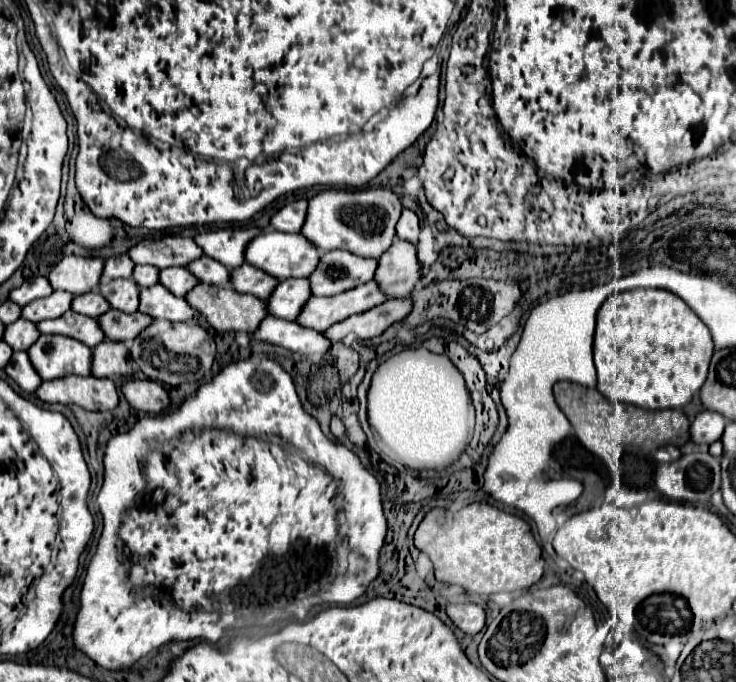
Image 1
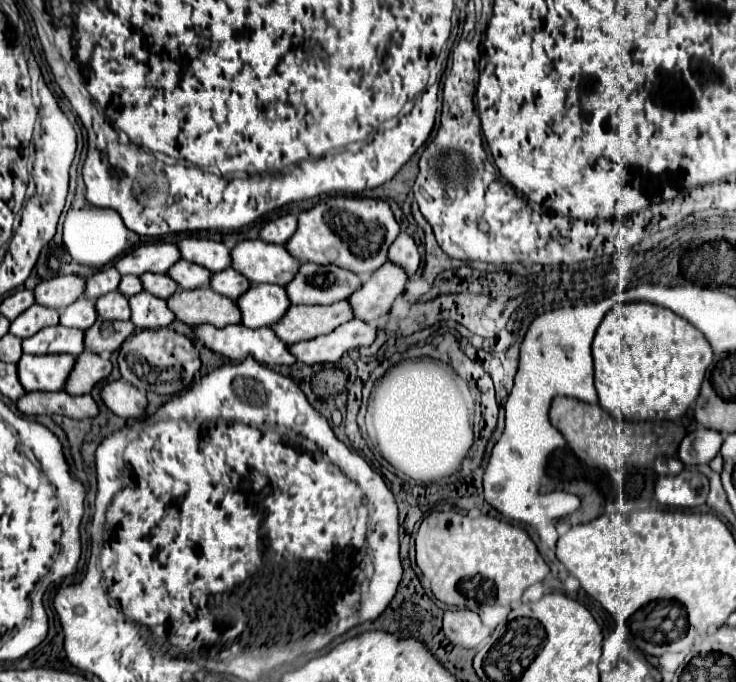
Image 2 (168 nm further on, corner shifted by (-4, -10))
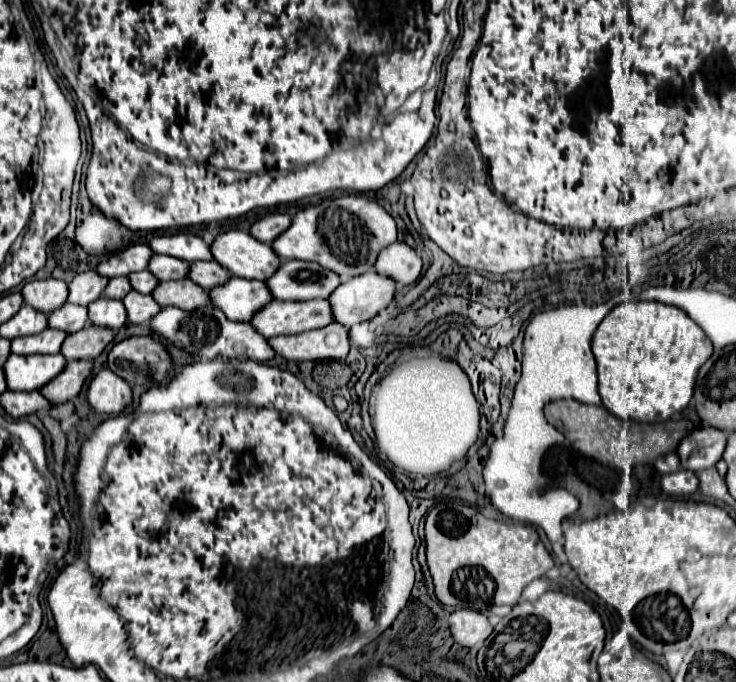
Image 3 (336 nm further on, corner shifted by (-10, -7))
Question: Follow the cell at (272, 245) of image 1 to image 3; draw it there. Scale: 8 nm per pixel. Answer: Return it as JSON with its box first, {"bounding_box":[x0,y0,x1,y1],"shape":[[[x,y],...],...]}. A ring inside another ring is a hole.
{"bounding_box":[210,230,280,280],"shape":[[[240,230],[218,234],[210,244],[210,252],[214,252],[214,260],[222,268],[238,278],[268,280],[280,266],[276,252],[268,244]]]}

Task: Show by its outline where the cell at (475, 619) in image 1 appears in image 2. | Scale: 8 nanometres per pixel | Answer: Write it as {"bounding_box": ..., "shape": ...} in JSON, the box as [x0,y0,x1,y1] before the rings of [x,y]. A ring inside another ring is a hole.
{"bounding_box":[444,609,490,647],"shape":[[[458,609],[444,613],[444,633],[448,641],[454,645],[478,647],[490,635],[490,629],[482,625],[478,613]]]}

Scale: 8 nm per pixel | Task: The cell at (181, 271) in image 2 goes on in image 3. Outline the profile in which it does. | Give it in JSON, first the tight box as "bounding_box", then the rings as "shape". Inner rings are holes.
{"bounding_box":[148,254,188,280],"shape":[[[154,254],[148,264],[148,272],[152,272],[158,280],[180,280],[188,276],[188,262],[176,260],[172,256]]]}

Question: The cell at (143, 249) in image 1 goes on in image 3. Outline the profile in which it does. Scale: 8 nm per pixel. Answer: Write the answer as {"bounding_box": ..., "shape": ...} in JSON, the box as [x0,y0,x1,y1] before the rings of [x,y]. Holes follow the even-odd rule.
{"bounding_box":[96,244,152,278],"shape":[[[132,244],[116,254],[112,254],[108,260],[102,260],[96,266],[96,272],[100,276],[112,278],[112,276],[128,276],[132,272],[144,270],[148,266],[148,260],[152,256],[152,250],[146,244]]]}

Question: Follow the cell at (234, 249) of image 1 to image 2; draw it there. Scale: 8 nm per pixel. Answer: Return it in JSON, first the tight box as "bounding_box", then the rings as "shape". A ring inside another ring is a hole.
{"bounding_box":[178,236,230,271],"shape":[[[187,236],[178,243],[182,259],[198,263],[210,271],[224,271],[230,267],[230,249],[224,243],[206,238]]]}

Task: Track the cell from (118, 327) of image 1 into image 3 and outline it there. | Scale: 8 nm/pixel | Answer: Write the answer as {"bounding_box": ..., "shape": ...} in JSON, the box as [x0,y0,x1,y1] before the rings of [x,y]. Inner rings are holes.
{"bounding_box":[60,326,116,360],"shape":[[[86,326],[62,342],[60,354],[66,360],[94,360],[114,338],[116,332],[98,326]]]}

